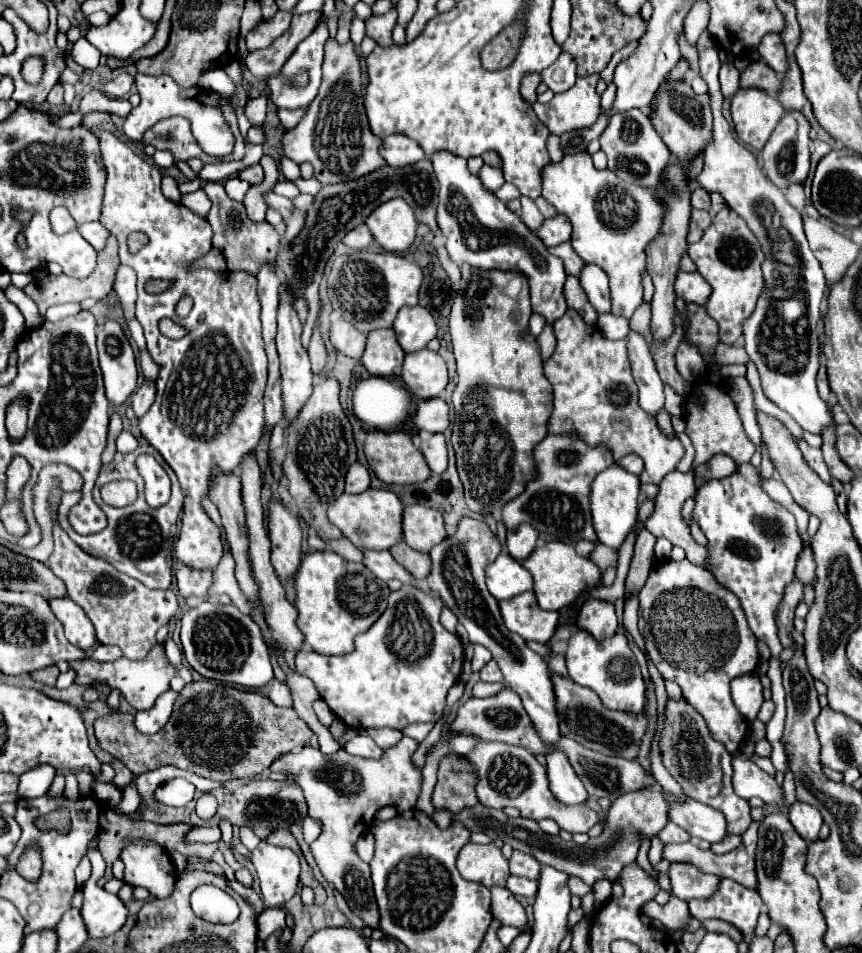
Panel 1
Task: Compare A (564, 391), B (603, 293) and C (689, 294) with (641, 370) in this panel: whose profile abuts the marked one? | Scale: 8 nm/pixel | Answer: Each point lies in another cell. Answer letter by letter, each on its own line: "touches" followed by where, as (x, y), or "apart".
A: touches (635, 381)
B: apart
C: apart

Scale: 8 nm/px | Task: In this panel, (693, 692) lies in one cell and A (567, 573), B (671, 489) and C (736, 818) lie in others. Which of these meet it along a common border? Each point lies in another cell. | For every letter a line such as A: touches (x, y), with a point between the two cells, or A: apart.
A: apart
B: touches (696, 564)
C: touches (707, 726)

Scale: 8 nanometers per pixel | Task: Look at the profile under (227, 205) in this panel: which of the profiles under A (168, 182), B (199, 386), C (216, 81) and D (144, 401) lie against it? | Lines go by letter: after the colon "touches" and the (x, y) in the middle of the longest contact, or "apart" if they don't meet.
A: apart
B: touches (212, 230)
C: apart
D: apart

